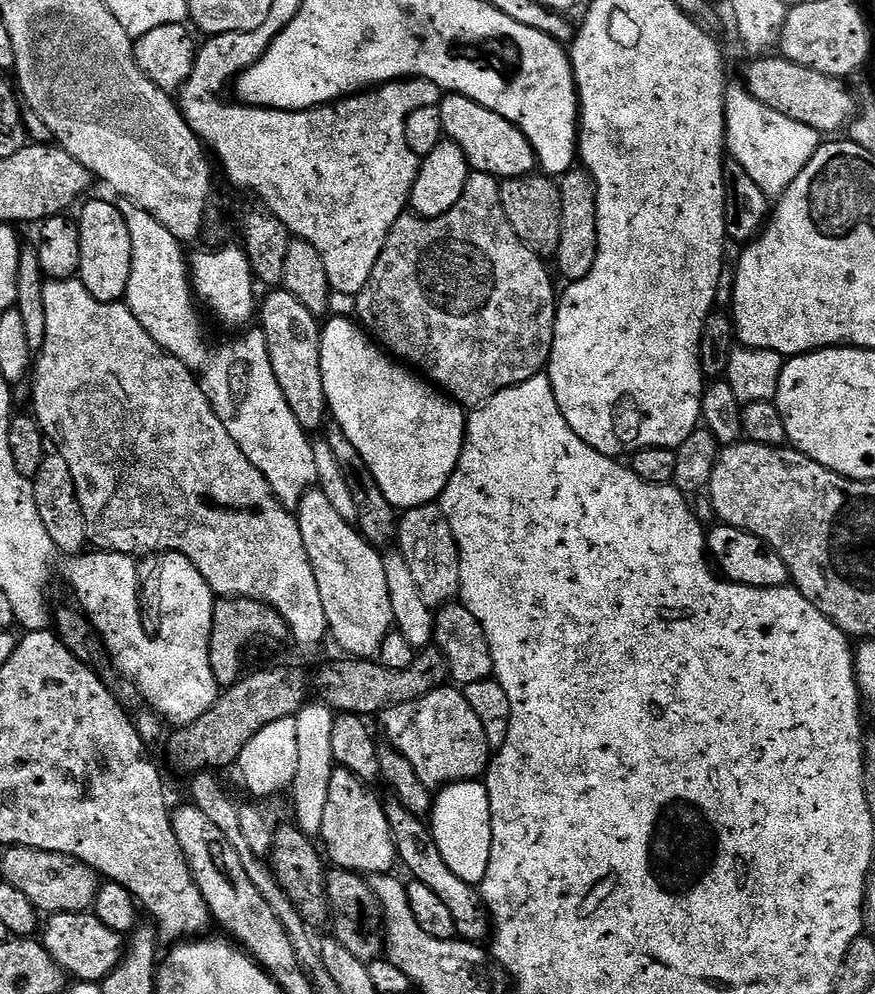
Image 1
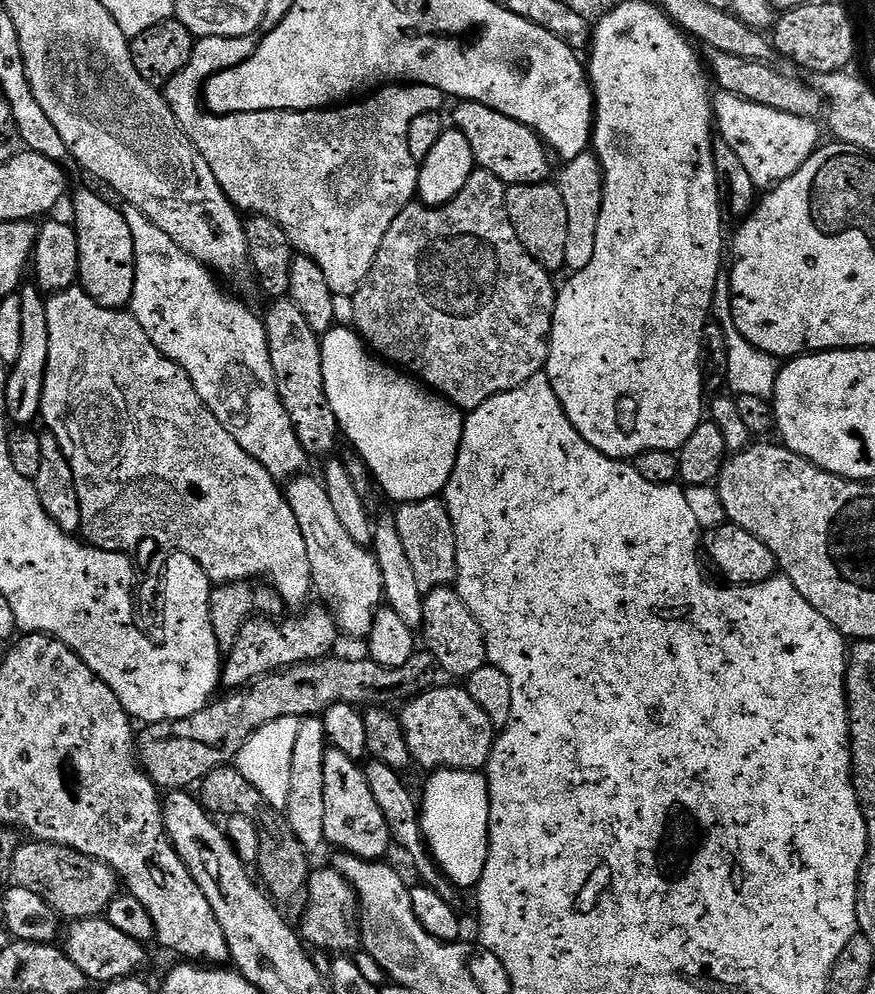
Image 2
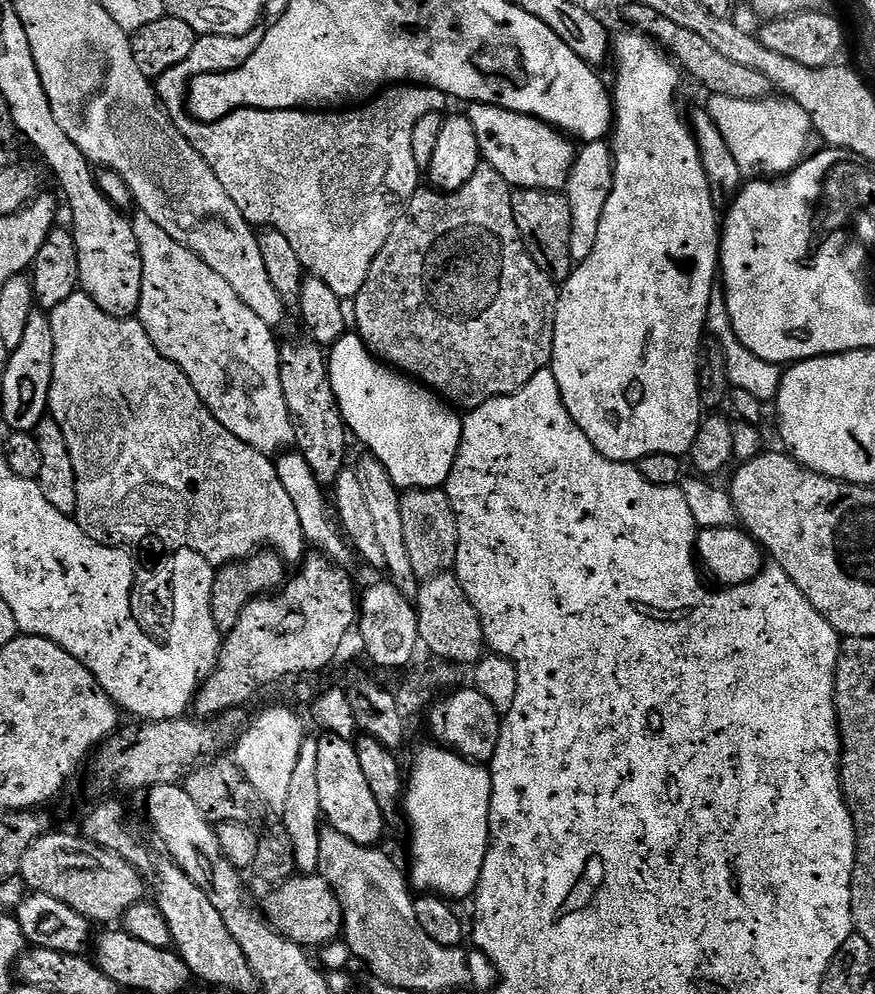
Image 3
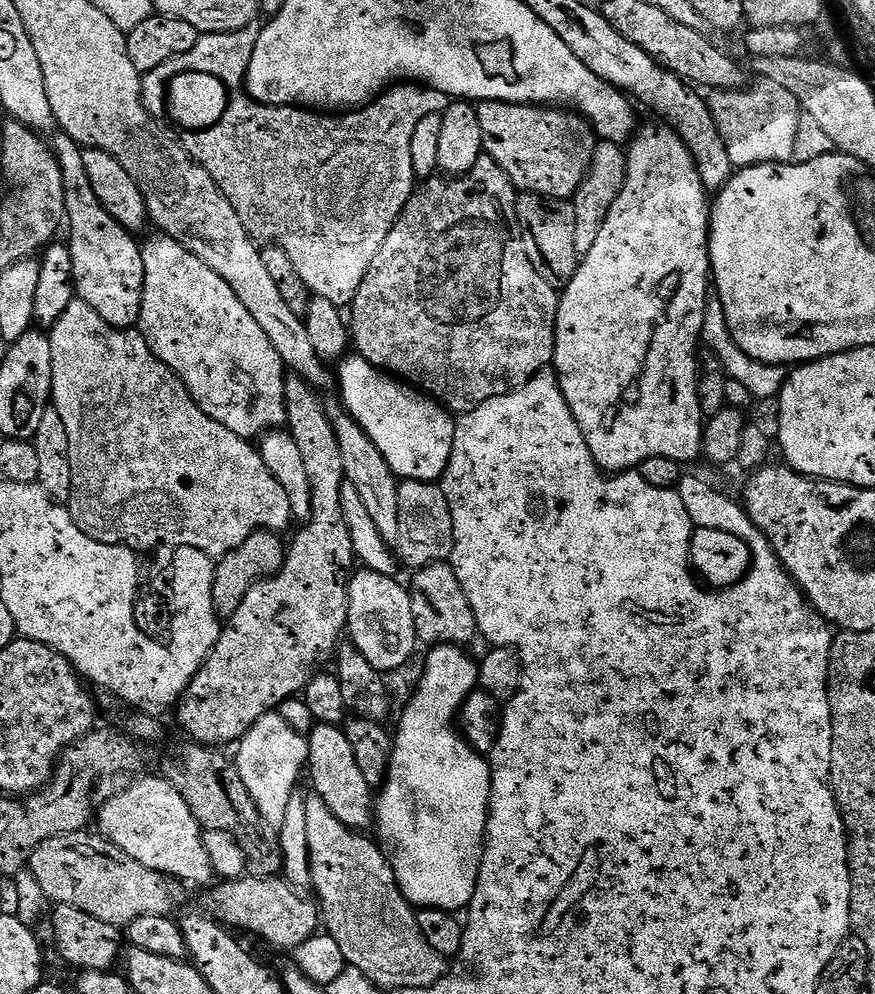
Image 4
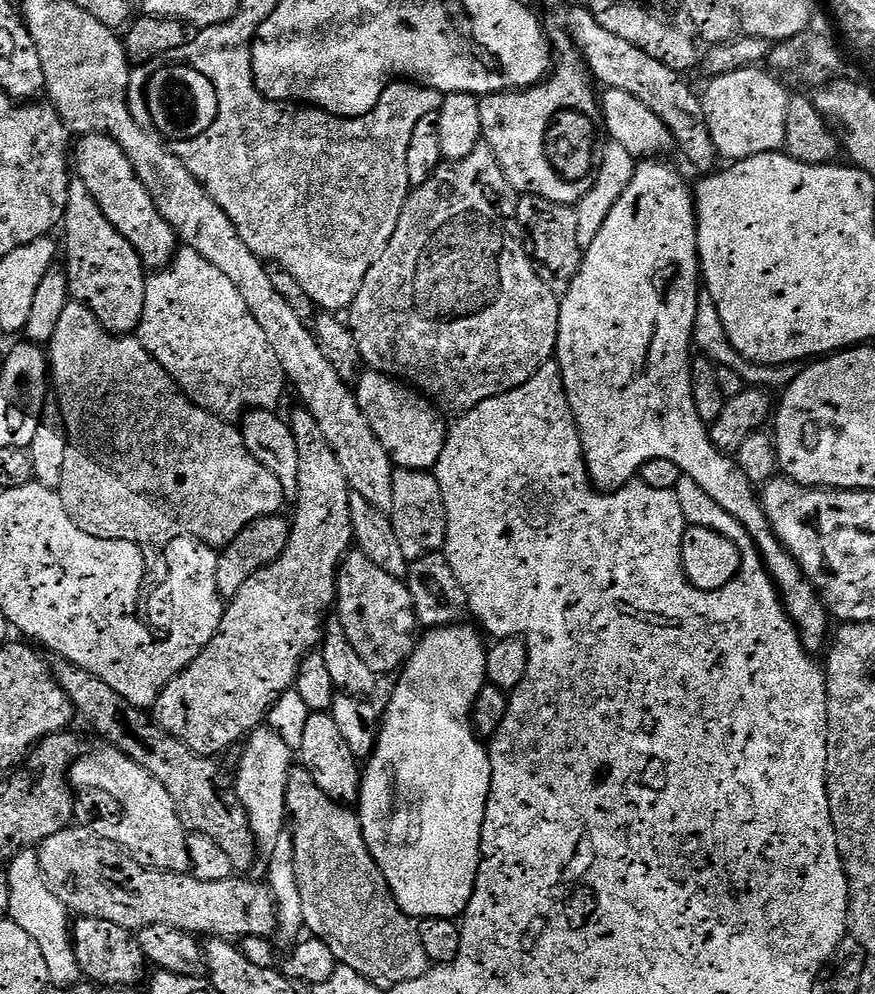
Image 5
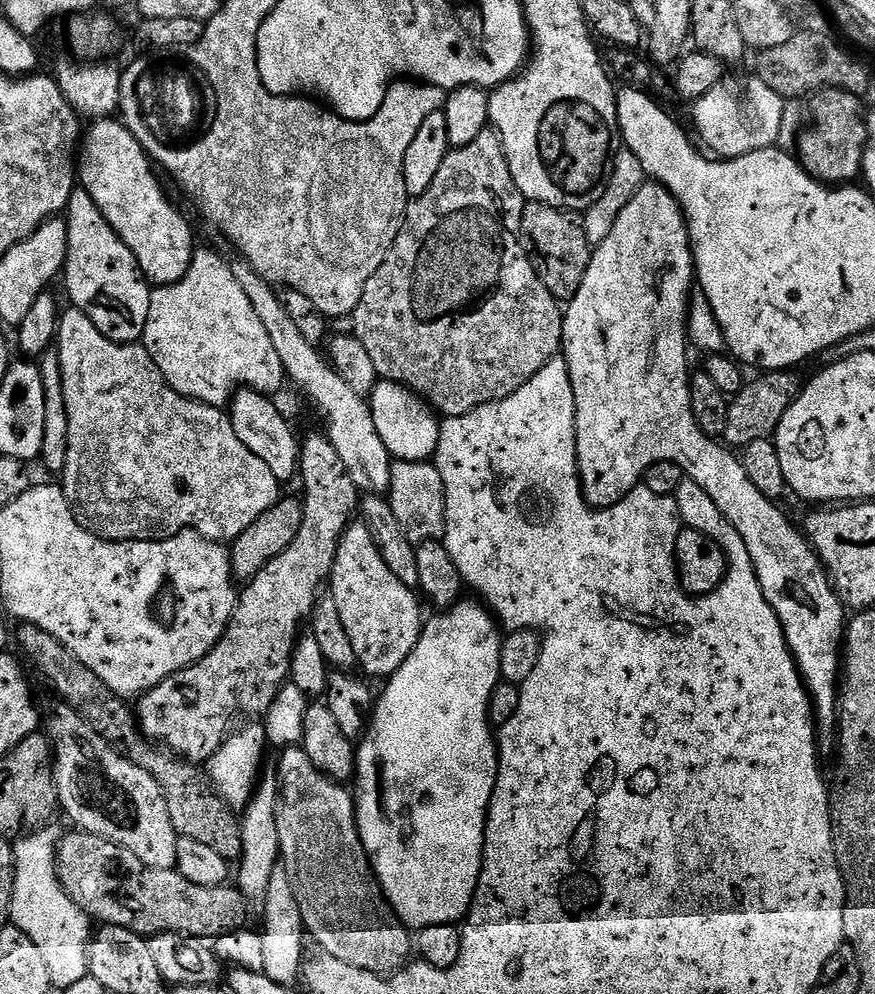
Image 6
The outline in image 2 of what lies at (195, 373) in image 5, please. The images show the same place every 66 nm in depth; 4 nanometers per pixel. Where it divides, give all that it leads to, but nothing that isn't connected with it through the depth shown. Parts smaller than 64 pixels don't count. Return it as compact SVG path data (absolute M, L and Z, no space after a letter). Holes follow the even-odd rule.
M129 203L123 205L126 226L130 226L130 234L134 238L134 254L136 255L136 281L130 311L133 318L146 330L146 338L154 342L156 349L166 358L170 358L194 382L194 390L198 390L198 398L206 402L210 414L230 430L234 442L250 454L277 482L295 478L305 471L310 457L304 451L302 442L298 442L298 434L290 422L290 414L286 414L286 406L282 406L282 398L278 398L274 366L266 354L262 354L262 344L258 339L258 316L255 316L246 305L232 296L227 296L220 289L221 281L204 264L200 264L178 242L154 226L142 210Z

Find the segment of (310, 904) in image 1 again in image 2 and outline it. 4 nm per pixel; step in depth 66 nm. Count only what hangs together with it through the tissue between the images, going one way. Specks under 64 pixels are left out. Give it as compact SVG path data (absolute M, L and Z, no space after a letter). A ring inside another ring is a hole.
M235 766L215 768L199 785L198 799L209 813L224 812L225 817L245 816L253 820L256 827L260 829L260 853L255 867L260 868L259 879L263 887L277 901L292 900L299 892L301 895L307 889L310 875L310 867L308 868L310 853L304 849L302 842L294 834L294 830L290 830L287 815L283 811L270 808L262 798L262 794L254 790L254 786L246 782L246 778L242 778L242 774Z

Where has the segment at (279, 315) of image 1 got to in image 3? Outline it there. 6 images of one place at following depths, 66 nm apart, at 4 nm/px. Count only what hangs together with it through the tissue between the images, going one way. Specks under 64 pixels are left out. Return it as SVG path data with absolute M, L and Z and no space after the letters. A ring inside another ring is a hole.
M288 340L278 353L282 394L286 398L286 410L294 426L295 451L306 458L318 482L325 486L335 484L338 474L349 463L348 440L350 433L344 423L332 383L328 377L328 361L325 349L313 340Z

